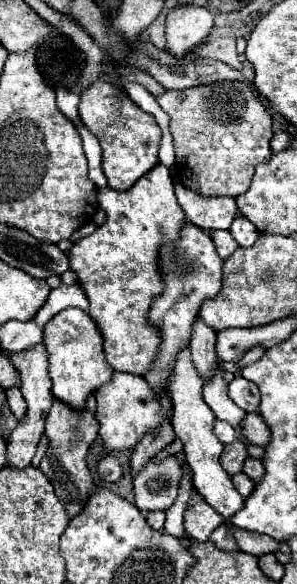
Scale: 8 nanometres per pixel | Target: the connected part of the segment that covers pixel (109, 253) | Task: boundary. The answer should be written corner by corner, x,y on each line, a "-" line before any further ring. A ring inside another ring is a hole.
157,164
151,172
141,176
129,190
119,192
108,186
99,189
97,200
99,200
99,206
105,210
107,220
93,234
73,244
73,248
67,252
69,268
77,274
79,284
89,298
89,316
97,322
103,334
103,352
111,368
129,372
135,376
145,376
151,370
161,344
159,332
149,324
149,318
147,318
151,302
163,292
163,278
157,266
159,248
167,242
175,242
187,220
183,210
177,204
173,178
163,164

